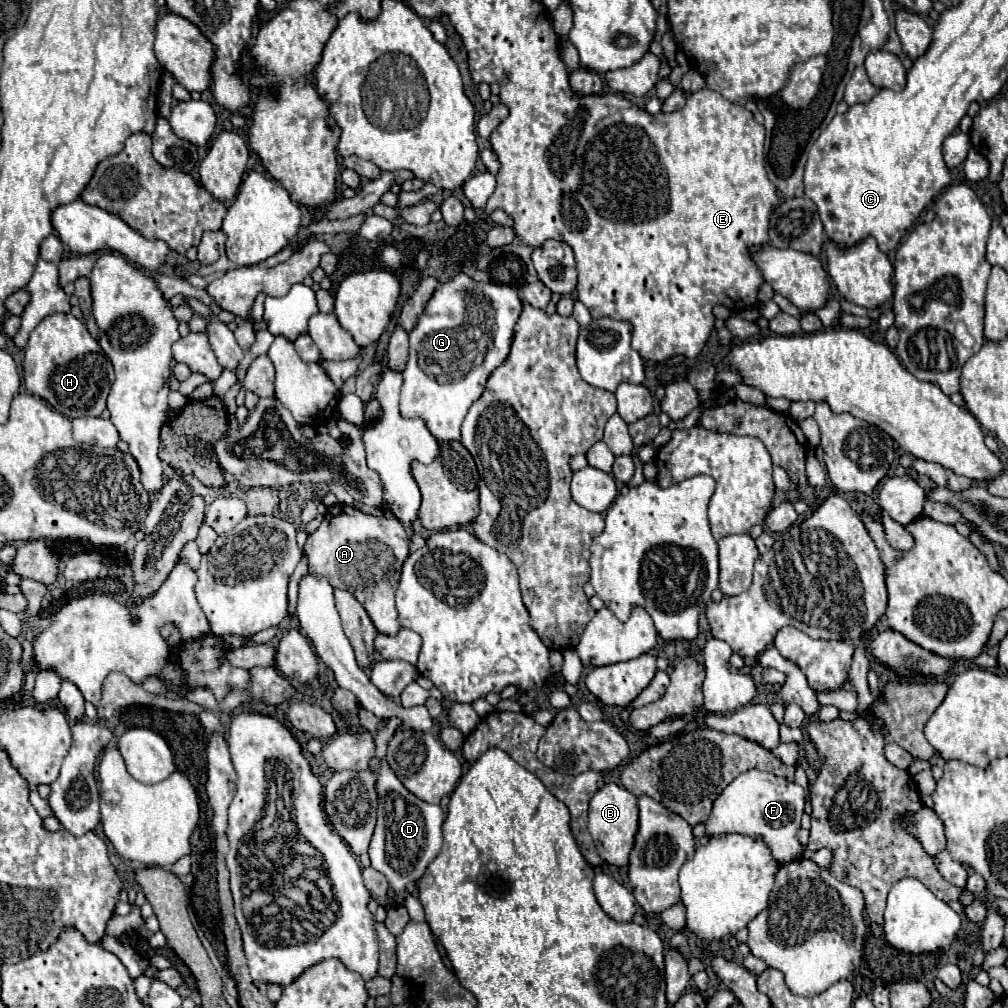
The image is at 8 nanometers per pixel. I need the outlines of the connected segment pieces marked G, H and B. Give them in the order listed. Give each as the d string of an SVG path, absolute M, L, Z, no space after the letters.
M458 273L454 279L434 291L428 307L420 315L418 325L410 333L410 361L404 375L404 387L400 397L400 411L404 417L422 417L428 429L438 441L460 439L460 425L472 407L484 393L486 379L500 367L510 353L514 341L514 327L522 313L522 299L512 285L476 283L466 273Z
M70 313L44 317L30 333L24 353L24 383L32 395L42 397L68 419L102 415L108 391L114 383L114 369L80 319Z
M608 783L604 785L590 801L588 811L588 831L596 843L600 857L616 867L626 867L630 863L630 851L638 833L638 803L636 797L626 791L622 785Z

